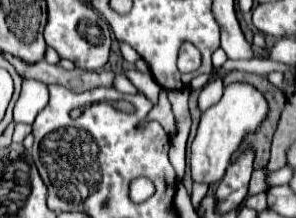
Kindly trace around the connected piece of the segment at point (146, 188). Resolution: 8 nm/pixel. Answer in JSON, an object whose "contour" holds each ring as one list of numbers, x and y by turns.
{"contour":[[135,178,129,186,129,198,133,202,145,202,151,194,155,194,155,186,147,178]]}

